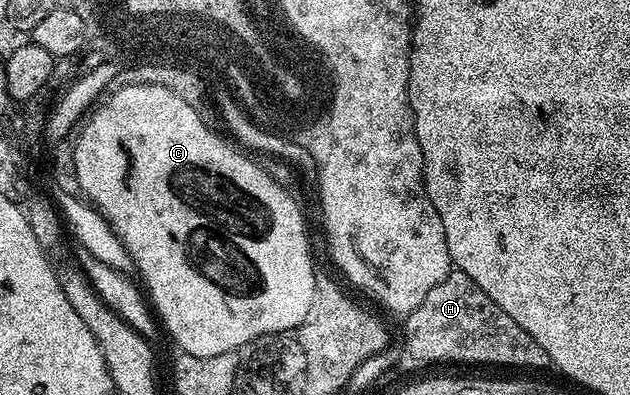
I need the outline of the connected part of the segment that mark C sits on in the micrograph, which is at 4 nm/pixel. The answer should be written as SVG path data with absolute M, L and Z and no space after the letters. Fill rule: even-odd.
M137 83L136 85L122 87L120 90L113 92L109 97L111 99L108 100L94 116L91 117L90 115L89 118L85 120L82 132L78 138L78 144L74 150L74 164L76 165L78 185L81 194L101 212L103 218L110 224L111 229L118 235L119 241L126 247L127 253L131 255L131 259L137 267L137 274L142 274L142 279L146 282L146 287L144 285L145 294L148 296L149 302L152 304L161 326L163 328L166 326L167 329L174 334L175 341L179 343L177 346L181 348L181 350L187 351L189 354L194 354L196 357L216 357L216 353L228 353L229 351L238 351L239 349L245 348L262 335L271 335L277 331L292 329L296 325L300 325L304 321L304 317L308 317L308 309L312 309L312 305L314 304L316 270L314 271L314 259L310 256L310 239L306 236L306 223L302 220L302 211L298 208L297 201L274 180L275 176L271 174L270 171L262 175L262 172L266 170L265 166L258 171L259 167L263 165L262 163L257 165L257 167L250 167L250 163L246 163L246 159L238 159L238 155L234 155L234 151L230 151L230 147L222 147L222 143L218 143L218 139L214 139L214 135L210 135L210 131L206 131L206 127L202 127L202 123L198 123L198 119L194 119L194 111L190 111L190 107L186 107L186 103L182 103L180 99L176 97L175 91L170 91L167 87L161 87L160 85L144 85L143 83ZM146 171L154 171L154 183L150 183L150 175Z

